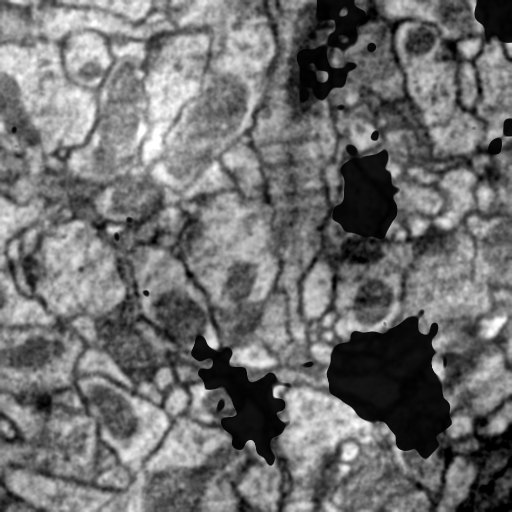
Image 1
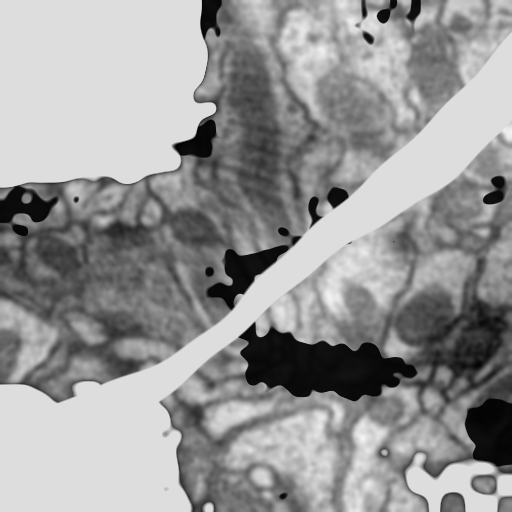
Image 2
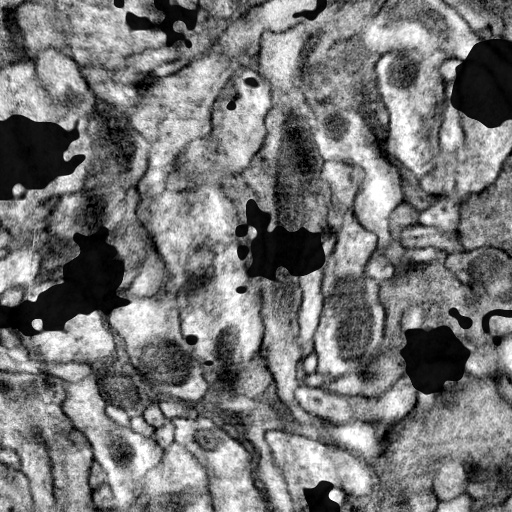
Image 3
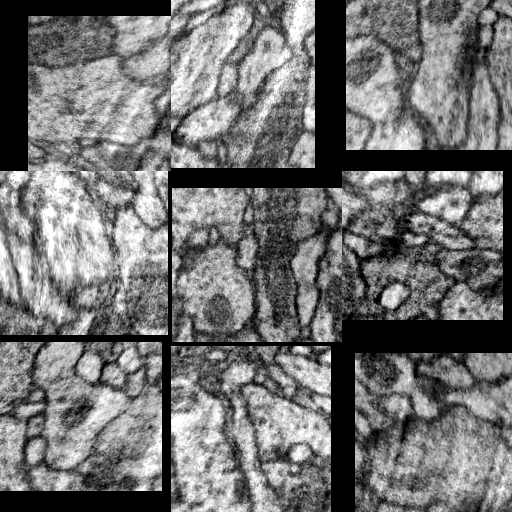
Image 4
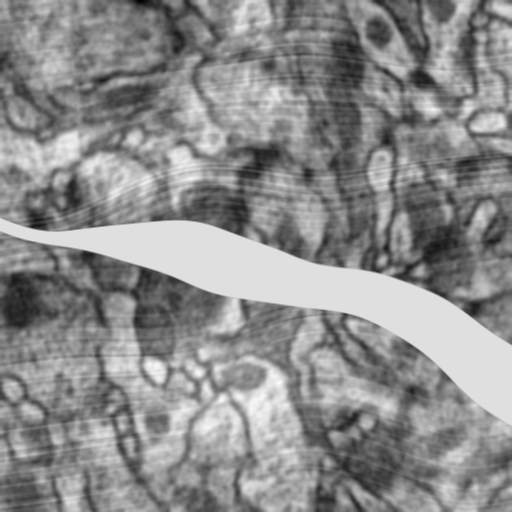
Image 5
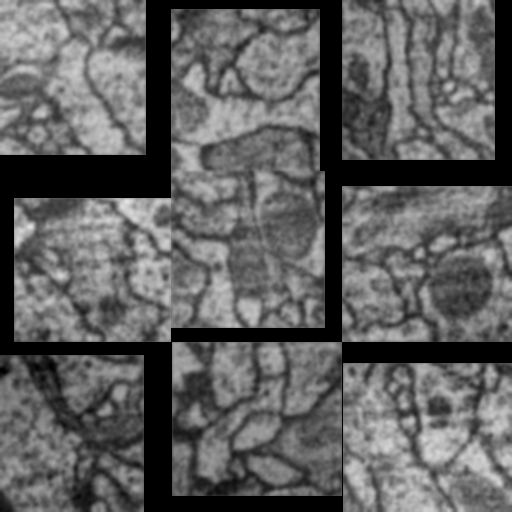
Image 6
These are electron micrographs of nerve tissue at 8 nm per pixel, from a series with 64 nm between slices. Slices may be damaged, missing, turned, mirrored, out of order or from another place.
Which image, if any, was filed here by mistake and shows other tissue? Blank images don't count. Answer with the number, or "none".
none

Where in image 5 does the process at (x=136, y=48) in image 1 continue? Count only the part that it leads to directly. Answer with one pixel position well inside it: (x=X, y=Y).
(x=204, y=0)

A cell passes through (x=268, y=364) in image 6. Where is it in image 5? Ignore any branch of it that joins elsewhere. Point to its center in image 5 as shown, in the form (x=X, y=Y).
(x=481, y=59)

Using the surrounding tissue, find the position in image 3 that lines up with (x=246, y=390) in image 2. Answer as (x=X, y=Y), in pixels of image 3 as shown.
(x=343, y=412)

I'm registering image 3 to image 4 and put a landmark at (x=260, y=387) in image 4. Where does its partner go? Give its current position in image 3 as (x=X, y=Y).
(x=284, y=432)

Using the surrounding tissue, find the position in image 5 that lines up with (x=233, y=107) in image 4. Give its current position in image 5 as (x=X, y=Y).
(x=292, y=29)

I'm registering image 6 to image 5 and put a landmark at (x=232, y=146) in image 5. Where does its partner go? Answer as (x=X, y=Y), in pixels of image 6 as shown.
(x=125, y=149)

